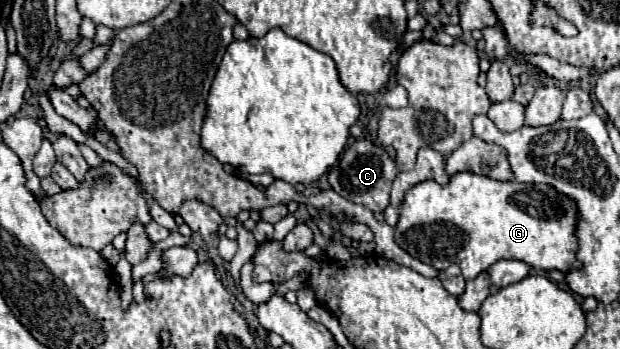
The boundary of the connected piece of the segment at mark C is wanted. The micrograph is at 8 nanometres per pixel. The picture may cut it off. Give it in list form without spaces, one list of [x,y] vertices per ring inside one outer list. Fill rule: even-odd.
[[[366,138],[354,140],[342,154],[340,164],[328,172],[328,182],[336,194],[354,204],[362,204],[372,212],[382,212],[390,204],[390,186],[396,176],[396,164],[380,144]]]

